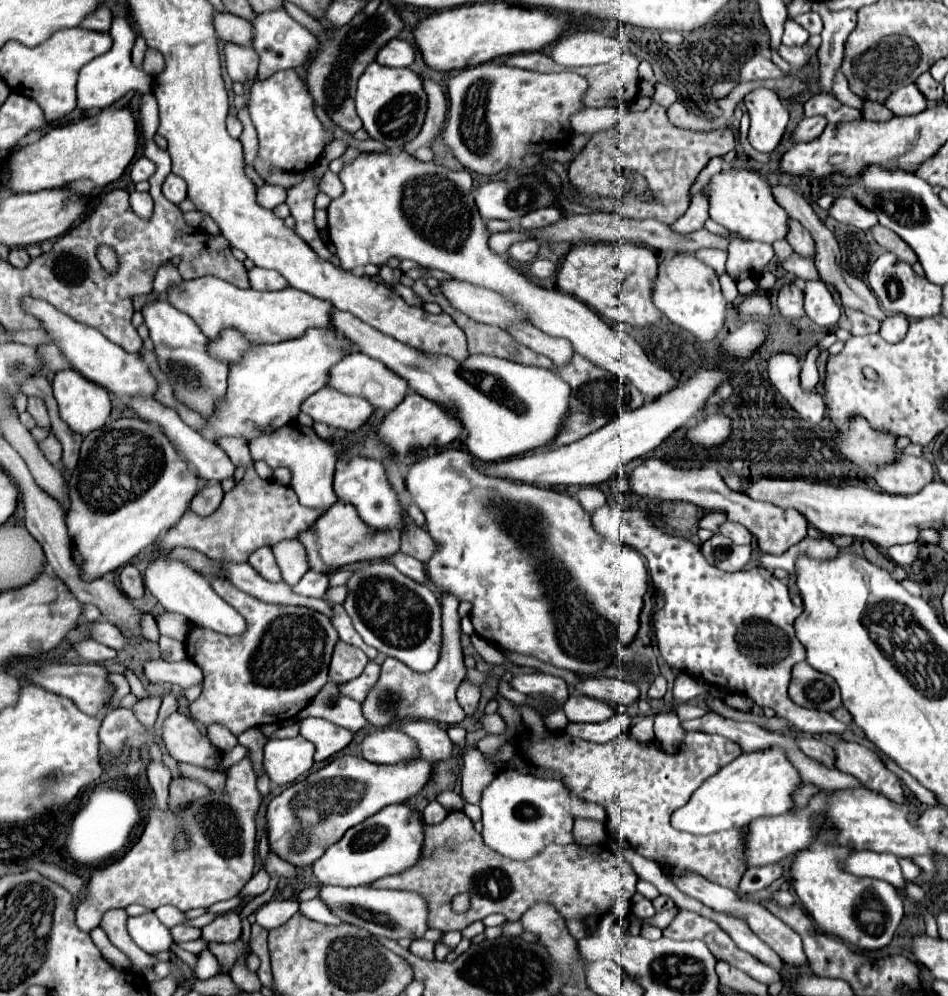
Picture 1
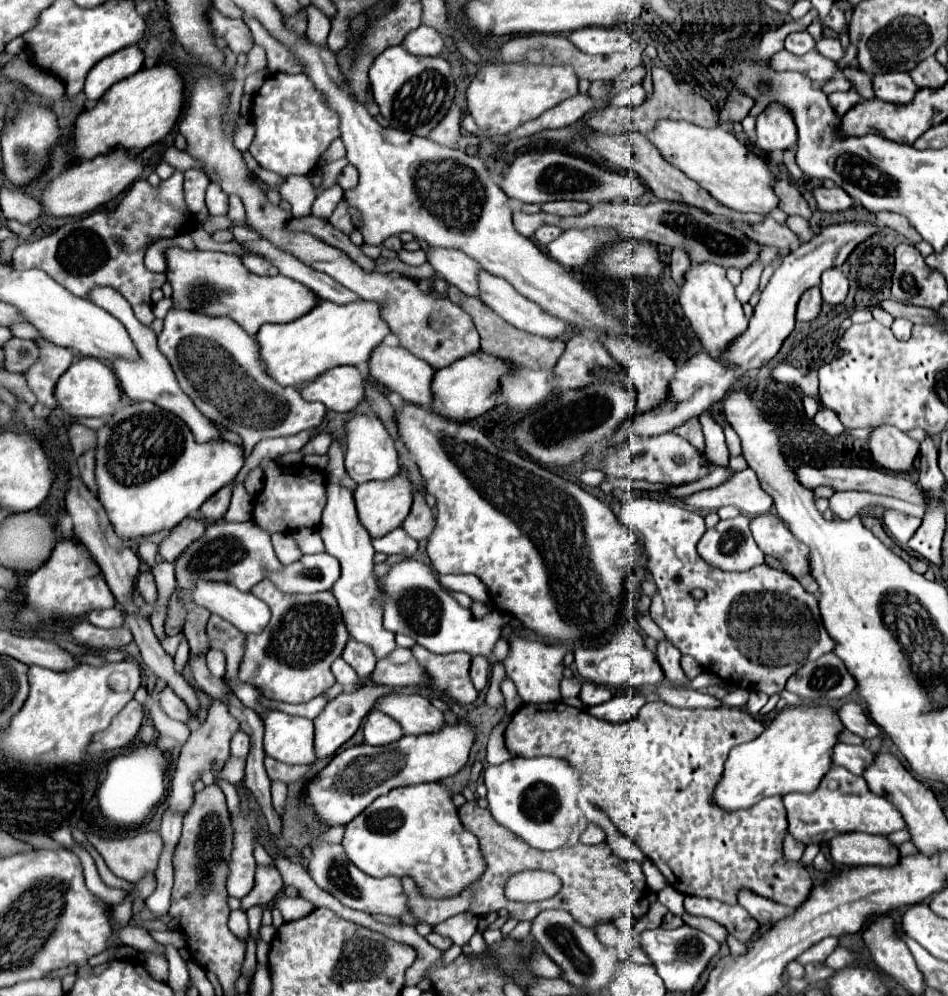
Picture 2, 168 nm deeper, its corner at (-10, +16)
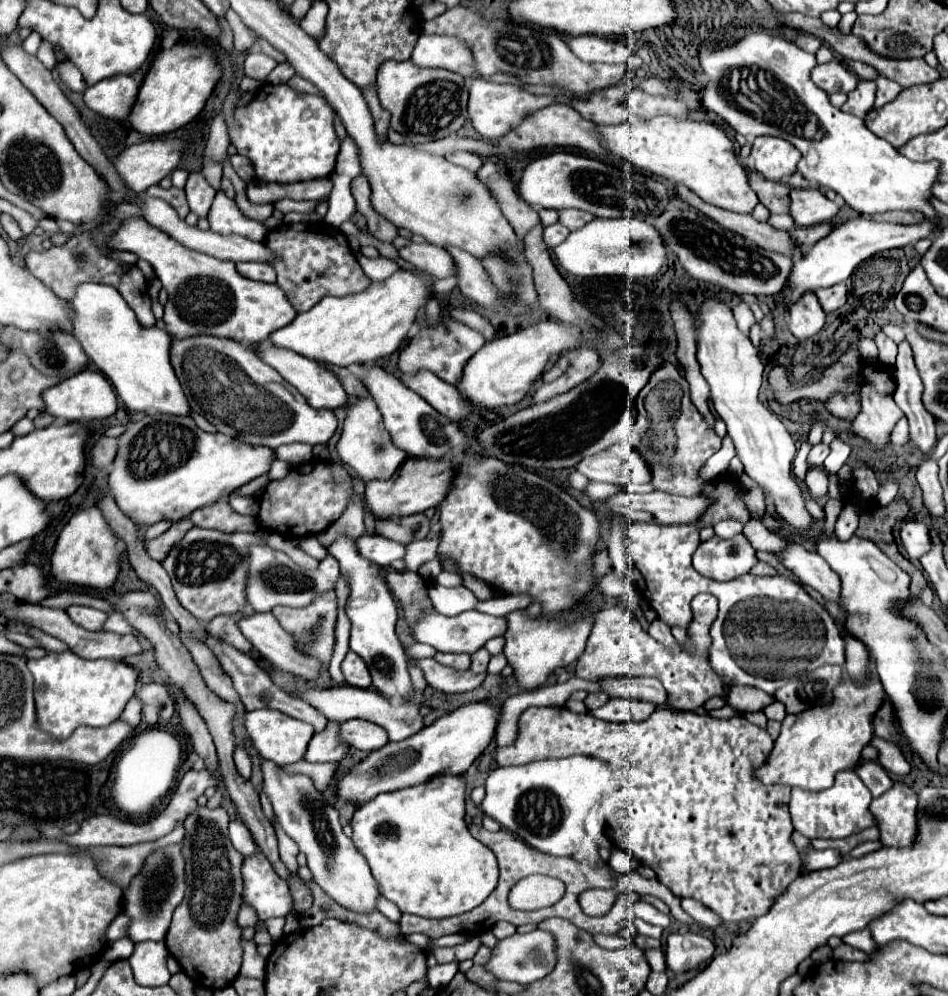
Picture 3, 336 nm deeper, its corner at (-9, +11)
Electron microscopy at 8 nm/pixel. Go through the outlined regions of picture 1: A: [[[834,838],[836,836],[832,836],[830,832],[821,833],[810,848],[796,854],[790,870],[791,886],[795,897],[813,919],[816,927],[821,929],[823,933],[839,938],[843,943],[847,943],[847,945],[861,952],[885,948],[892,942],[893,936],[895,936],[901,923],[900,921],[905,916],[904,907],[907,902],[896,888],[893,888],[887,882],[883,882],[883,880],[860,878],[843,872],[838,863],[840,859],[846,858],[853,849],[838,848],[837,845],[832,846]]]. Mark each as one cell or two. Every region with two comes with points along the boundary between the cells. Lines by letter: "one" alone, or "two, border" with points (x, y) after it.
A: one

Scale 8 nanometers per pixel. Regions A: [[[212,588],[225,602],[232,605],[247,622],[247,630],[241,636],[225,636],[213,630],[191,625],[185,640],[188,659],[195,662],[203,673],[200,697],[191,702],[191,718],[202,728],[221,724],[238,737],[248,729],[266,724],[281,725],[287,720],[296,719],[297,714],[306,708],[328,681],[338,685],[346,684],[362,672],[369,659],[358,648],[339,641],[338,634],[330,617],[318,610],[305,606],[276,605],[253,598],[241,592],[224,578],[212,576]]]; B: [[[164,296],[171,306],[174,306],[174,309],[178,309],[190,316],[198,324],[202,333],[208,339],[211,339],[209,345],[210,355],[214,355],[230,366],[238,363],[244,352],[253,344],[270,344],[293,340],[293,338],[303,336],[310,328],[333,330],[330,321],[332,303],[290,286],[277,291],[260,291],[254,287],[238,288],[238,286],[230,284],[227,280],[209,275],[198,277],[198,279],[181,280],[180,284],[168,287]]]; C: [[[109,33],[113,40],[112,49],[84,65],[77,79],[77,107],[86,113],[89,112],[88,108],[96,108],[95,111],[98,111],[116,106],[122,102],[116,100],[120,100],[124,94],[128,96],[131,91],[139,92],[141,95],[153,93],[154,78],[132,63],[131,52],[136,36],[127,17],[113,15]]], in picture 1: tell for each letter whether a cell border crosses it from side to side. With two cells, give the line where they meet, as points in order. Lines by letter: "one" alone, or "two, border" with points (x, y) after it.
A: two, border (338, 640), (333, 647), (328, 666), (329, 680)
B: two, border (211, 340), (219, 336), (227, 327), (234, 327), (253, 343)
C: one

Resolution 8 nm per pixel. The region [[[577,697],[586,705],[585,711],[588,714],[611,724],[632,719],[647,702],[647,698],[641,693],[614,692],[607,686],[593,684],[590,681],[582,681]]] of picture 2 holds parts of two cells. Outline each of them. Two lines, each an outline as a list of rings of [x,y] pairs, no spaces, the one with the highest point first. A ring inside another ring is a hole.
[[[582,681],[580,693],[577,697],[586,707],[589,707],[608,702],[613,695],[613,689],[608,689],[607,686],[593,684],[593,682],[590,681]]]
[[[614,692],[613,697],[608,702],[586,707],[585,711],[600,720],[618,724],[627,722],[627,720],[636,716],[646,702],[647,698],[641,693],[626,694],[624,692]]]

